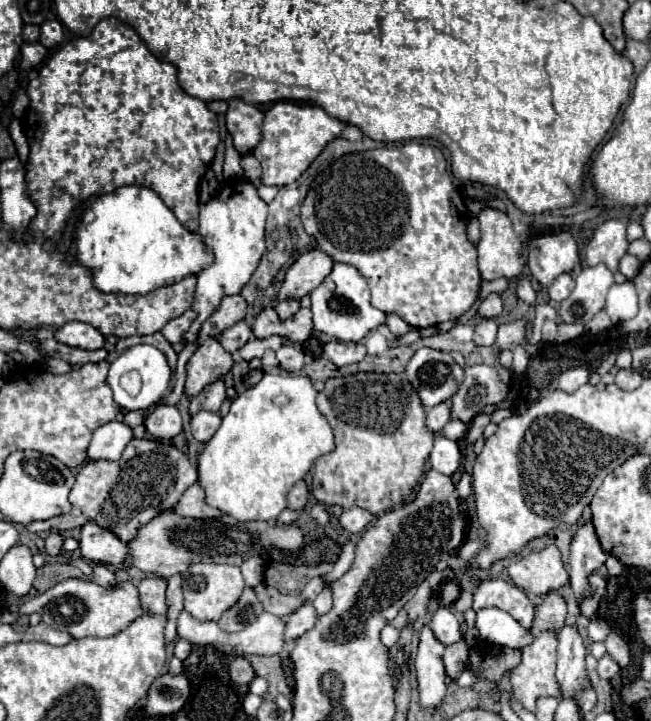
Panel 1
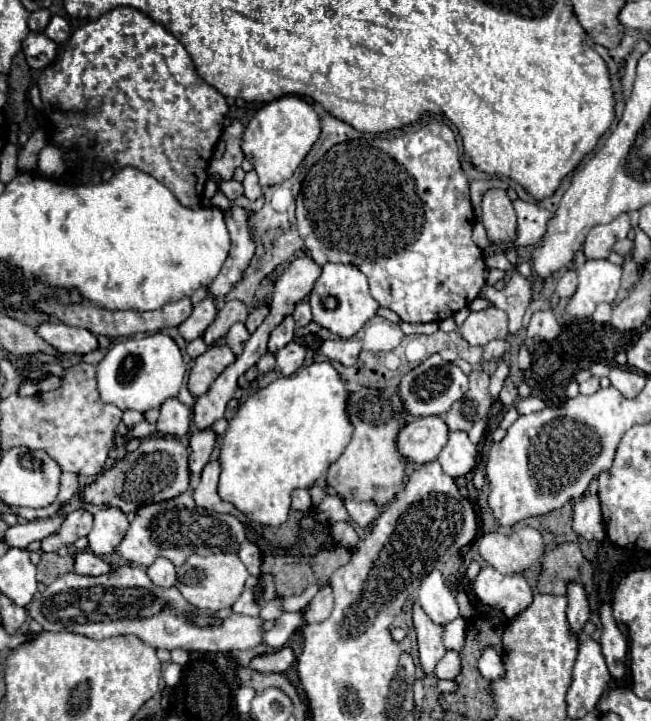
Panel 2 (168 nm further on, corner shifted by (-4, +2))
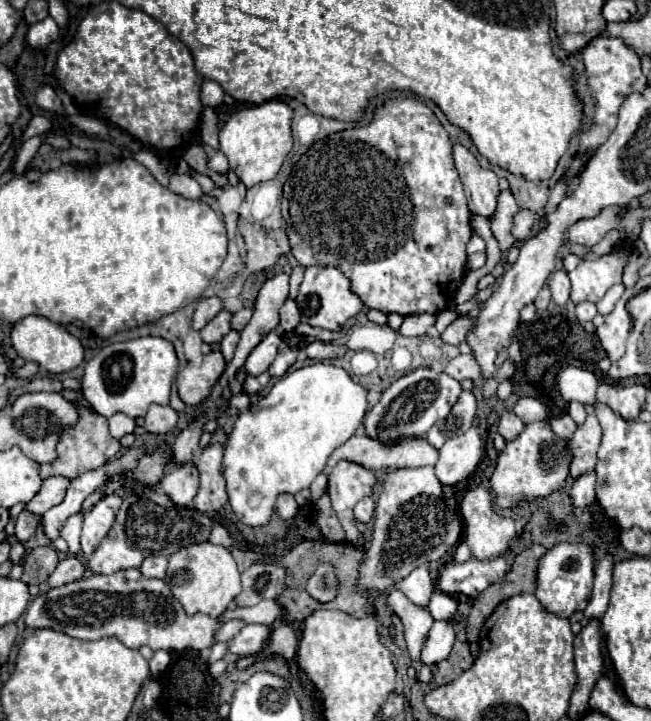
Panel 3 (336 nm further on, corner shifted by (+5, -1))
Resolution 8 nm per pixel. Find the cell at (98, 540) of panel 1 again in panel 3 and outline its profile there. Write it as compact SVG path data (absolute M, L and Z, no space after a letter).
M108 495L90 513L84 515L84 527L82 527L80 543L82 543L82 551L86 557L90 557L96 551L100 541L110 531L114 517L120 509L120 503L122 503L122 499L118 495Z

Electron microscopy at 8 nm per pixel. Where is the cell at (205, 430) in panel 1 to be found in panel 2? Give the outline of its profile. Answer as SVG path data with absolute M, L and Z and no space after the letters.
M201 430L201 432L195 432L191 436L191 442L189 442L189 448L191 448L189 474L191 474L193 482L201 476L201 470L209 462L211 452L213 452L213 444L215 444L215 434L211 430Z

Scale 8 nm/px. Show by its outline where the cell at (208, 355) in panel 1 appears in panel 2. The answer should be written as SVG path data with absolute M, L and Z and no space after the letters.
M211 346L205 354L195 360L195 366L189 372L189 392L195 398L203 396L211 388L215 378L233 362L235 354L229 346Z

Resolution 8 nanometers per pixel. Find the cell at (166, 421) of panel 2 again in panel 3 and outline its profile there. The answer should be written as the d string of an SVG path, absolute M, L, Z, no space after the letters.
M150 405L148 413L146 413L146 425L144 429L148 433L156 433L156 435L166 435L170 431L174 431L178 421L178 413L170 407L170 405Z

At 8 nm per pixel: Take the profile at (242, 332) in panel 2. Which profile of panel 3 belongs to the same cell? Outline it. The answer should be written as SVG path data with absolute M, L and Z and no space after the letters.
M230 331L230 333L226 333L226 335L224 335L224 339L220 341L220 345L222 345L222 355L224 355L224 359L226 359L226 361L230 361L230 359L232 359L238 339L240 339L238 331Z

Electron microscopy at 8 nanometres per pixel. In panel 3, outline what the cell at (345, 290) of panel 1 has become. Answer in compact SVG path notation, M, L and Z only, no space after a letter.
M306 267L304 281L300 285L296 303L298 303L300 315L302 315L302 323L322 327L328 331L340 331L344 327L344 323L348 319L356 317L364 307L364 303L352 291L350 279L336 267Z

